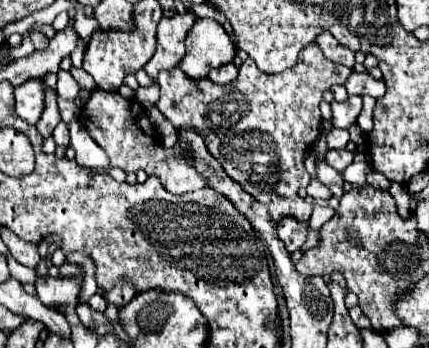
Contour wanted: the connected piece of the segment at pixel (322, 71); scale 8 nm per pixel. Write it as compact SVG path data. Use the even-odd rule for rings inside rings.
M310 42L298 58L298 64L290 70L284 70L280 74L264 74L256 68L252 58L244 60L240 66L238 78L234 82L228 82L224 86L214 84L210 78L192 80L188 78L180 68L172 68L168 72L160 72L158 84L160 84L160 100L158 110L178 128L178 130L194 130L204 138L204 144L208 152L222 164L224 172L238 182L246 194L252 198L264 202L270 210L270 218L278 222L284 216L292 216L298 222L308 222L312 214L312 206L306 204L304 198L298 196L300 186L310 184L310 176L304 168L304 156L310 148L310 144L316 142L320 136L320 100L326 90L334 84L344 84L346 78L352 74L346 66L334 64L328 58L324 58L324 52L316 42Z

